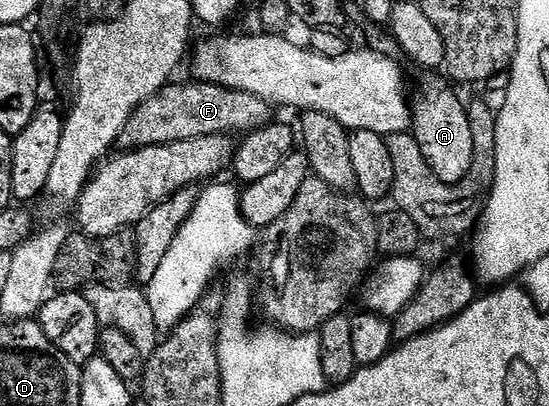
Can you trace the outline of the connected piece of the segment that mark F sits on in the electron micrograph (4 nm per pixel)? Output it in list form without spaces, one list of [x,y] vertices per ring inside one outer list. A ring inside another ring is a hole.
[[[171,82],[144,101],[128,118],[128,126],[120,134],[117,147],[122,150],[155,148],[161,144],[184,142],[188,138],[201,136],[224,136],[255,132],[271,123],[272,105],[269,100],[256,98],[244,90],[225,88],[222,84]]]

